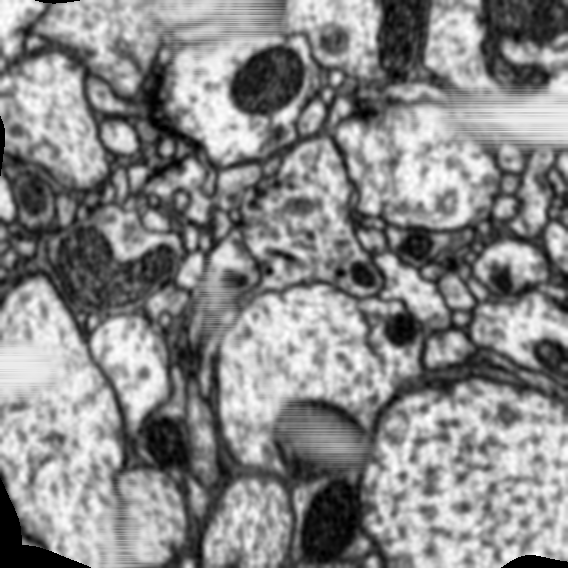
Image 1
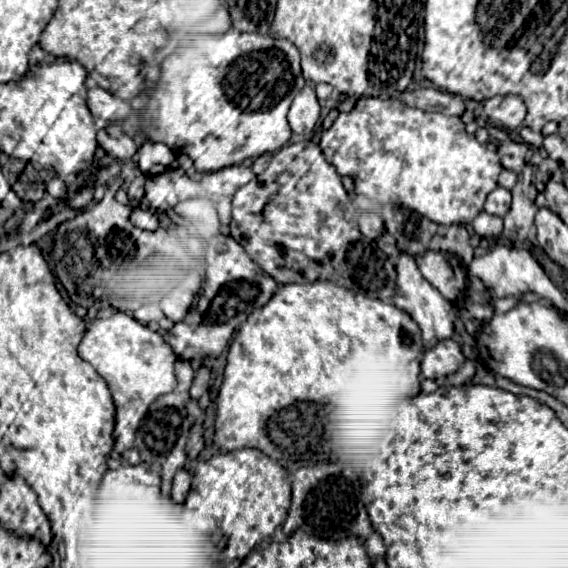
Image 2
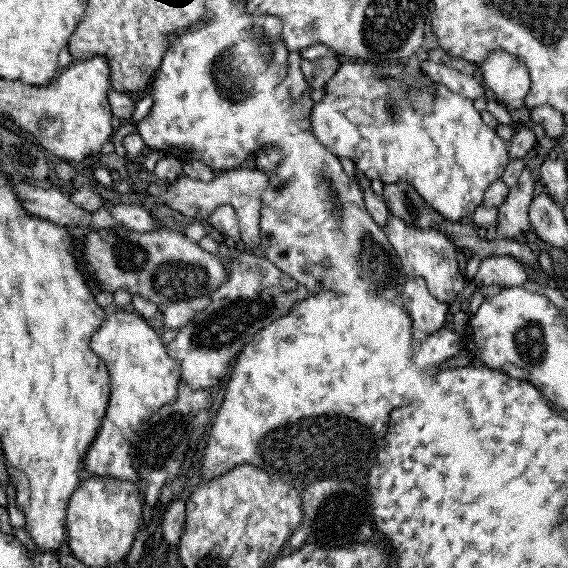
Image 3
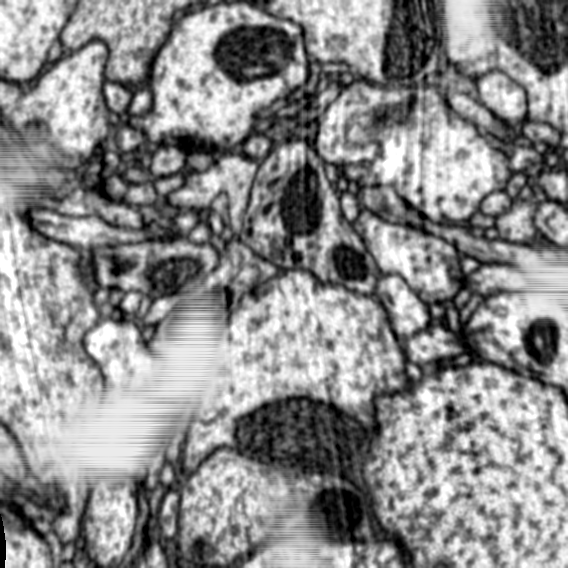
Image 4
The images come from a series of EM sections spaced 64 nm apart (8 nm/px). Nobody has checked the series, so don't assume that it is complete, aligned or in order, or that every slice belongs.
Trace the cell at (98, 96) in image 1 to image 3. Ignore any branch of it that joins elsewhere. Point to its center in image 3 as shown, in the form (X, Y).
(123, 108)

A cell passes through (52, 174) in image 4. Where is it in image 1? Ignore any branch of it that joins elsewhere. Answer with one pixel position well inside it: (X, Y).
(67, 211)

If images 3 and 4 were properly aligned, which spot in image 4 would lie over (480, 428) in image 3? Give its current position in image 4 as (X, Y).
(500, 431)

